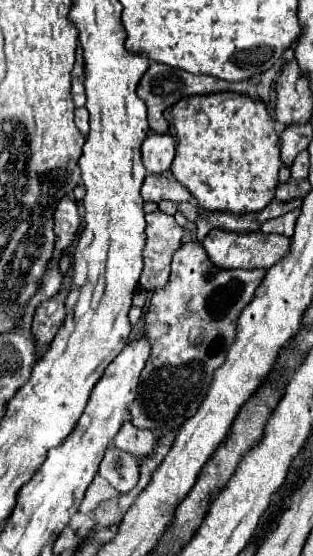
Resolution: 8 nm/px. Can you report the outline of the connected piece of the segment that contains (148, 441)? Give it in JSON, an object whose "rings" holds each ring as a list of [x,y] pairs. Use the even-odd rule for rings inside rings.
{"rings":[[[125,421],[119,429],[119,433],[115,435],[113,443],[119,449],[125,449],[127,453],[133,453],[135,457],[143,459],[151,453],[151,449],[157,443],[157,437],[149,431],[149,429],[137,429],[131,421]]]}

